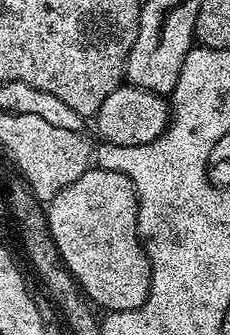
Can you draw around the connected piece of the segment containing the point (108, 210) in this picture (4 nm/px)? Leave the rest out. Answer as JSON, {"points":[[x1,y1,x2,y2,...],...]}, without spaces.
{"points":[[88,168,69,184,69,188,57,192,46,212,51,235,64,264,75,277,79,289,96,307,104,306,104,311,110,312,141,308,141,304,145,304,151,287,151,262,139,239,139,197,129,176,102,168]]}

